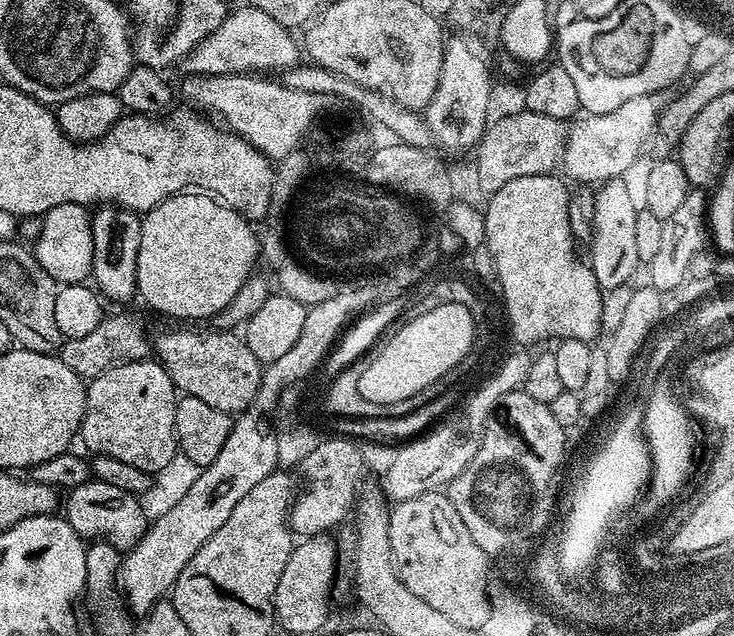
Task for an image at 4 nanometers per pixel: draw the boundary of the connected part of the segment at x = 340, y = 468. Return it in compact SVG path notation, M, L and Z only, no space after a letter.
M348 438L321 439L320 445L302 463L308 489L295 497L290 509L290 527L297 537L311 538L331 533L335 524L349 519L364 480L364 456Z

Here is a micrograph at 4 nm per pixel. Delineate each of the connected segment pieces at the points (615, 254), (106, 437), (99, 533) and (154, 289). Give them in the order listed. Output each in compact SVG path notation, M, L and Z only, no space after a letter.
M617 178L601 183L598 188L600 193L596 196L592 212L590 210L590 243L592 242L590 267L602 290L629 283L633 279L631 276L636 272L636 266L640 266L642 262L638 254L636 200L624 182L623 179Z
M155 359L120 363L87 385L88 398L79 439L92 454L108 455L149 474L160 472L178 455L176 401L178 389L164 365Z
M91 479L69 491L64 510L65 519L76 533L84 540L107 540L109 544L121 552L131 550L147 532L150 524L141 501L133 494L128 493L112 484Z
M177 194L154 205L149 212L143 213L140 221L142 242L136 263L139 299L144 299L154 311L180 320L176 322L207 321L216 316L253 275L256 256L258 260L258 236L247 223L251 224L235 208L229 208L208 194Z

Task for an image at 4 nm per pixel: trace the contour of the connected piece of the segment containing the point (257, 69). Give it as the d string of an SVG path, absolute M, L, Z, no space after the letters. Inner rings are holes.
M251 6L245 8L233 7L228 17L214 30L214 34L208 39L194 46L190 54L184 57L182 68L185 73L194 76L226 76L229 74L276 74L286 68L295 68L302 60L302 48L291 31L282 27L270 14Z

